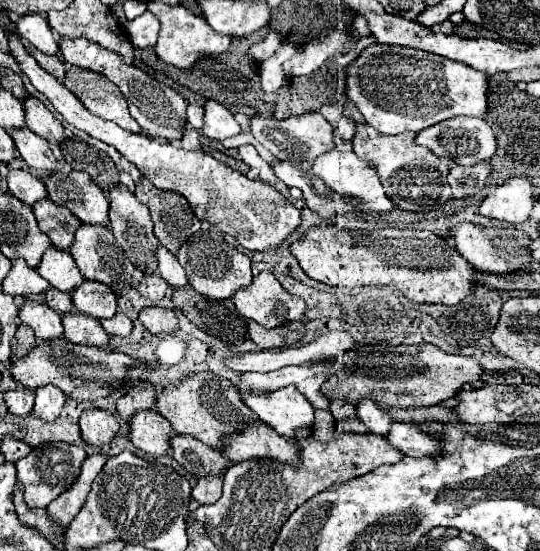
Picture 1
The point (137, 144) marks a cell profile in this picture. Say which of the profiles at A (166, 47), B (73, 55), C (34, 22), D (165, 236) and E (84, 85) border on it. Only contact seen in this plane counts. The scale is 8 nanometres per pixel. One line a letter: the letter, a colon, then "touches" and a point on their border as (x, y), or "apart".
A: apart
B: touches (156, 138)
C: touches (22, 39)
D: touches (177, 193)
E: touches (98, 115)

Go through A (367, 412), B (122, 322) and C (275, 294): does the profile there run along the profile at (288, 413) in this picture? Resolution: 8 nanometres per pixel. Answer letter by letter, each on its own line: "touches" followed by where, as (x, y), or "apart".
A: apart
B: apart
C: apart

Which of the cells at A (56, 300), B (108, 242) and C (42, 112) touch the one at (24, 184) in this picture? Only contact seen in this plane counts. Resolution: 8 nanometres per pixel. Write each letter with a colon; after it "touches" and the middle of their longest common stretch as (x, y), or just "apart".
A: apart
B: apart
C: apart

